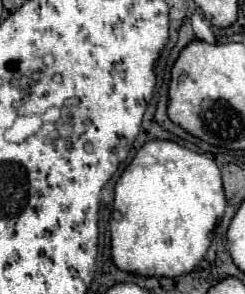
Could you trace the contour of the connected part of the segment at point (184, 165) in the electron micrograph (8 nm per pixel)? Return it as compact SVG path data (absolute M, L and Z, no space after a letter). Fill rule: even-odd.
M153 139L137 151L115 185L115 203L109 221L113 263L123 271L143 277L179 277L191 273L205 257L213 239L213 229L223 217L225 207L227 201L223 193L221 171L215 161L181 147L175 141Z

